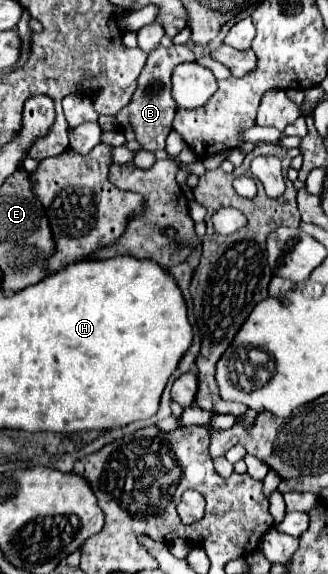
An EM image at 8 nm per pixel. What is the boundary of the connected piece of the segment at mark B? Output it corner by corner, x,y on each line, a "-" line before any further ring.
188,45
176,47
176,53
172,53
166,47
154,49
148,55
148,61
146,61
146,65
144,65
144,69
142,69
142,73
138,77
138,89
136,89
136,93
132,95
130,103
116,115
118,123
124,129
128,129
128,123
130,123
130,129
136,133
136,139
148,151
164,149
166,137
172,131
172,119
174,119
174,113
176,113
176,101
170,95
172,93
170,75
174,71
174,67
180,65
180,63
184,63
184,61
194,61
194,53
192,53
192,49

